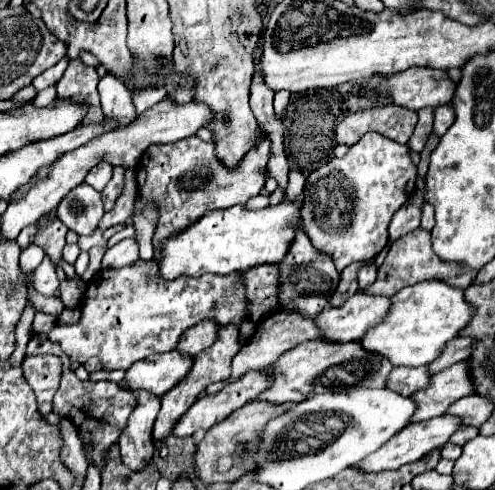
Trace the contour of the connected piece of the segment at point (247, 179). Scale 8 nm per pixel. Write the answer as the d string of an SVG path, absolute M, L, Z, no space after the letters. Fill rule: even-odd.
M197 135L181 139L177 143L153 143L149 145L149 149L143 153L139 165L137 165L137 185L139 185L139 197L143 203L151 201L157 211L159 211L159 221L153 233L153 249L155 249L155 257L153 261L159 265L161 261L161 245L169 239L175 237L177 233L183 233L189 225L193 225L195 221L199 221L207 211L213 209L227 209L239 203L247 203L251 197L259 195L265 179L269 175L267 171L267 163L269 163L269 155L271 155L271 139L267 135L263 135L253 147L251 151L239 161L237 167L225 167L217 155L215 155L215 145L207 143L203 139L199 139Z

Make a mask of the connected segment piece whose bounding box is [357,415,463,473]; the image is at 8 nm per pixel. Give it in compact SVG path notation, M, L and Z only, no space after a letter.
M441 415L437 419L427 419L427 421L419 421L419 423L411 423L407 425L401 433L397 433L397 437L393 437L393 441L387 441L381 449L377 449L377 453L371 453L369 457L365 457L365 461L361 461L357 467L365 469L365 471L385 471L385 469L399 469L401 465L419 461L423 455L427 455L433 449L441 449L445 443L449 443L451 435L463 427L463 419L455 417L455 415Z

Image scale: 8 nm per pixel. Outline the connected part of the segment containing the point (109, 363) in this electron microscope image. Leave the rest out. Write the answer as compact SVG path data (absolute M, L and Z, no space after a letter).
M137 261L121 269L97 271L87 285L85 297L87 301L81 311L79 323L73 327L55 325L55 329L49 333L49 339L57 341L73 361L85 363L89 357L99 357L103 363L103 369L129 369L129 365L133 365L139 359L175 349L181 333L203 319L213 319L213 321L219 321L221 325L231 323L235 327L241 327L241 323L249 319L249 301L245 297L243 273L231 273L231 275L207 273L199 279L181 275L177 279L167 281L157 275L157 265L153 261L149 263Z

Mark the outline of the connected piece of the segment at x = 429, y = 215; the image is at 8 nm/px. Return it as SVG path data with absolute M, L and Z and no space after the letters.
M423 203L421 211L423 211L421 213L421 227L427 229L427 231L431 231L433 229L433 221L435 221L435 217L433 217L433 205L431 203Z

